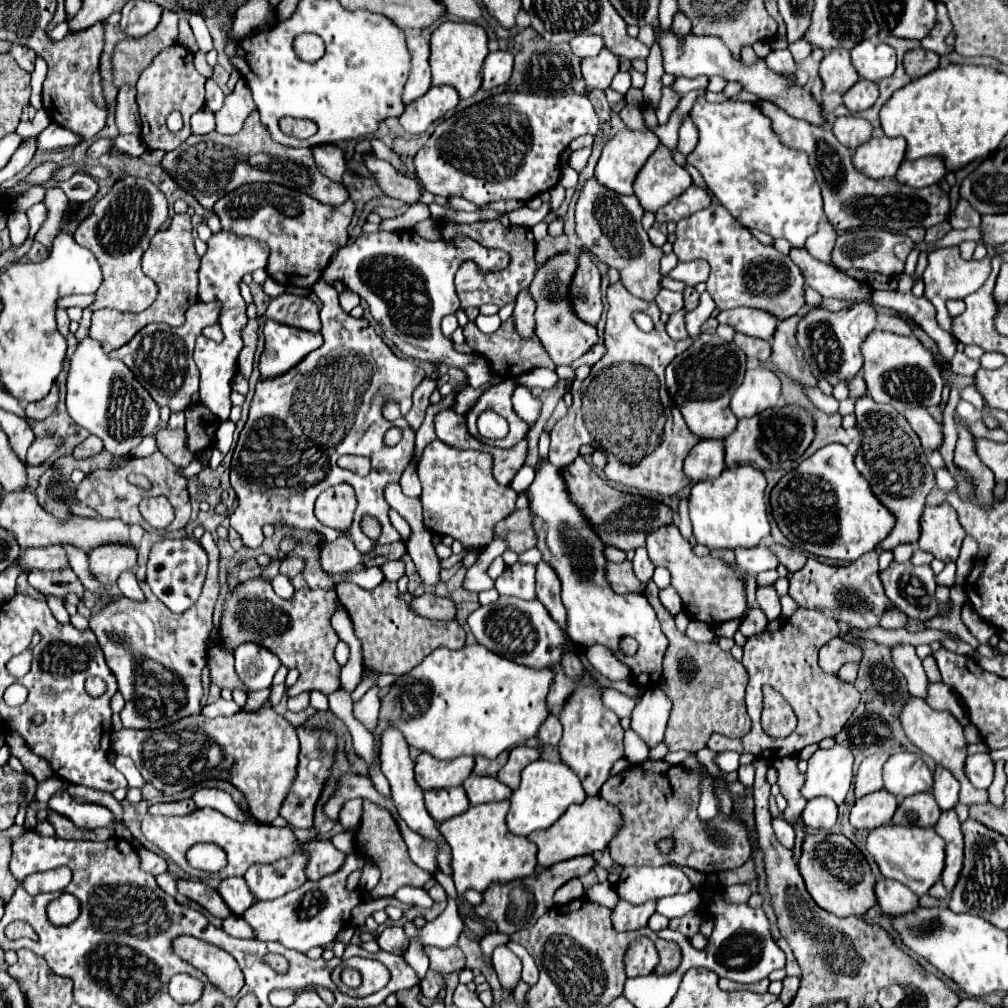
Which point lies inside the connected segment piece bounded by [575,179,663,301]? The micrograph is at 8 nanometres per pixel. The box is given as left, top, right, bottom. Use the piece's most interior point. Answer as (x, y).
(620, 241)

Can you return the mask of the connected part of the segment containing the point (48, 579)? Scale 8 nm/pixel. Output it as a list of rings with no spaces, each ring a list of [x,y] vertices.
[[[65,567],[61,571],[40,571],[33,569],[28,574],[28,582],[43,595],[53,595],[57,599],[65,599],[67,593],[75,593],[79,599],[83,599],[85,587],[81,579],[75,575],[71,567]]]

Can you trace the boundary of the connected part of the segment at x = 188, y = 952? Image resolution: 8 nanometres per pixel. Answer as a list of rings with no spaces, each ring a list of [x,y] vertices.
[[[185,935],[173,939],[173,953],[203,971],[207,979],[227,997],[233,997],[241,991],[243,973],[237,961],[227,951]]]

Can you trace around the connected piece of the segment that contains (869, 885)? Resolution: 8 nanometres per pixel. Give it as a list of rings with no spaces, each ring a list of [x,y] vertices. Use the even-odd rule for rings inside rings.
[[[805,833],[799,871],[815,903],[837,917],[849,917],[849,915],[861,917],[877,903],[875,891],[873,891],[875,875],[871,873],[871,867],[865,861],[863,853],[843,835]]]

